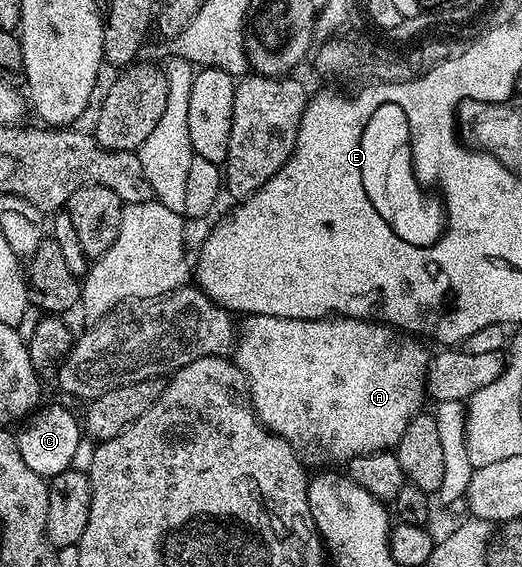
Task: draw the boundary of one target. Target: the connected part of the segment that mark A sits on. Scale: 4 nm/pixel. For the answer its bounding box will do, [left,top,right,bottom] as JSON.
[233,315,429,469]

